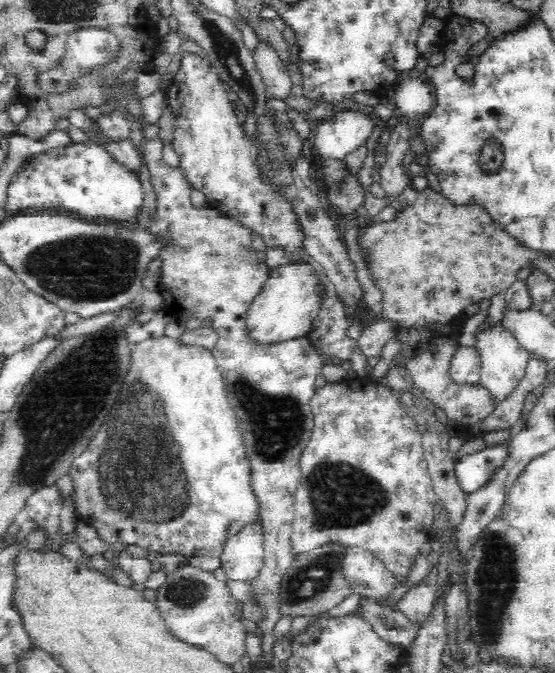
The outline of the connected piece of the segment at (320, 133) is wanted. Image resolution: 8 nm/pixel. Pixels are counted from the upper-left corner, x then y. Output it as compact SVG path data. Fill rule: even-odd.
M344 109L330 114L318 123L314 136L316 151L324 158L345 159L366 143L376 123L373 115L358 110Z

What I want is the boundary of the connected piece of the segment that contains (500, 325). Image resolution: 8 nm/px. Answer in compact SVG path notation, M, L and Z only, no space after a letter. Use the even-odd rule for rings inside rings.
M503 320L485 321L478 326L474 334L474 348L481 358L481 383L498 400L504 400L519 385L532 354L518 342L513 331L504 326Z

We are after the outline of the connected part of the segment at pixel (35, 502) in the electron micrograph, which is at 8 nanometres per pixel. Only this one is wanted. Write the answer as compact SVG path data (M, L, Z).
M56 486L44 487L34 492L25 503L24 510L28 511L28 521L33 522L37 529L42 529L46 538L47 550L51 547L60 532L60 513L63 505L63 498Z

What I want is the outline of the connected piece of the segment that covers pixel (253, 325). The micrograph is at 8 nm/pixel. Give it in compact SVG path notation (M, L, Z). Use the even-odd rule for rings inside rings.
M282 265L277 269L274 269L269 273L269 277L264 282L259 294L254 297L254 300L250 302L246 313L246 340L250 341L250 344L256 346L262 345L269 347L270 345L277 345L281 342L286 342L294 338L304 337L315 315L318 314L318 297L315 293L314 278L316 275L323 277L323 272L319 267L312 267L306 265Z

